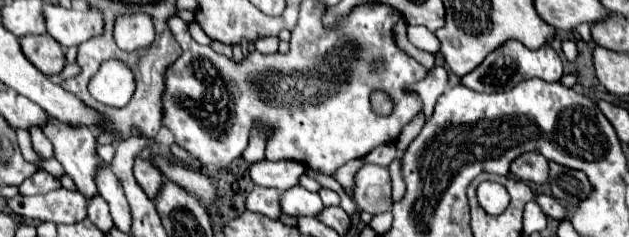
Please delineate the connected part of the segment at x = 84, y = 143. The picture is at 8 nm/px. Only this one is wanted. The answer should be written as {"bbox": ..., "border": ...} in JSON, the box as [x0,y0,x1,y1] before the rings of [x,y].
{"bbox":[44,119,102,197],"border":[[[54,119],[44,127],[44,135],[52,141],[56,159],[62,163],[66,175],[72,177],[76,189],[86,197],[98,195],[94,173],[102,167],[102,159],[96,153],[94,133],[84,127],[68,127]]]}

